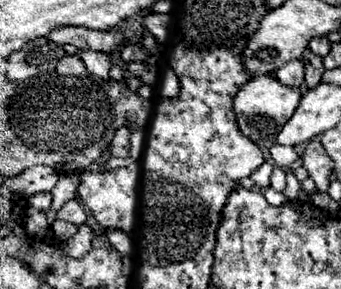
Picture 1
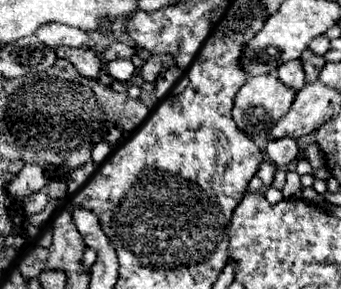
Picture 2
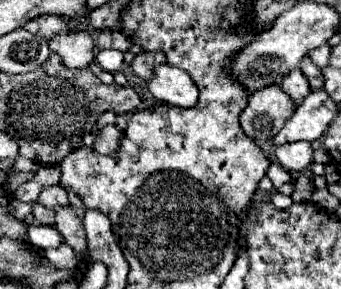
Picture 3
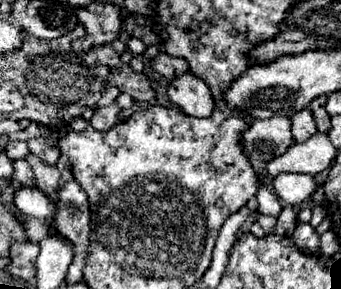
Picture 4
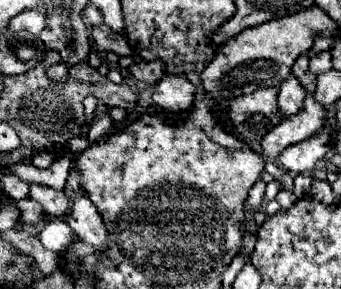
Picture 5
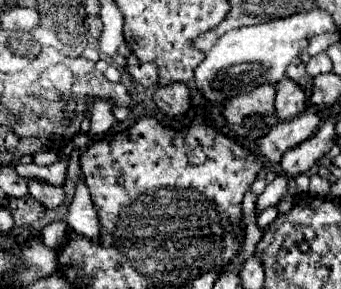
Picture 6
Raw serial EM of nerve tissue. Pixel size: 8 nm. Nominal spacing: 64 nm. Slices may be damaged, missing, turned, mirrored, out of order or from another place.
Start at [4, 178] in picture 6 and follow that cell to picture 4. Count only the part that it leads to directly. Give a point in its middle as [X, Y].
[19, 150]

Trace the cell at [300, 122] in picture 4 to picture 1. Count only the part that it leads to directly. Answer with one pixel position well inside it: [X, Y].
[291, 75]

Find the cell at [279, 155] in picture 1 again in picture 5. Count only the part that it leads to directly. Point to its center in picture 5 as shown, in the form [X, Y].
[299, 158]

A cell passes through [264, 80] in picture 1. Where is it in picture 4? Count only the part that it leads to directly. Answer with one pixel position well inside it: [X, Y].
[266, 139]

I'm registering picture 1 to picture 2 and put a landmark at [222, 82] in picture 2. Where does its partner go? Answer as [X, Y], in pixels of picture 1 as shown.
[216, 88]

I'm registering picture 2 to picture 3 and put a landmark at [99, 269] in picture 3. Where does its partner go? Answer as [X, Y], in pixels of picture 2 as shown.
[84, 260]

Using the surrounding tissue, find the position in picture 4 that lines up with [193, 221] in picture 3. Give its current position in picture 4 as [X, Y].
[173, 224]

